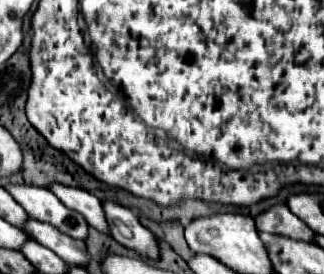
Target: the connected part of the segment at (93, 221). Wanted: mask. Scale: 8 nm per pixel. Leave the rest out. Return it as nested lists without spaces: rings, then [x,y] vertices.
[[[51,185],[51,191],[73,211],[79,211],[87,223],[97,229],[99,233],[105,233],[111,237],[111,229],[109,229],[109,223],[105,219],[105,211],[103,211],[103,205],[101,201],[87,193],[87,191],[81,191],[81,189],[75,189],[75,187],[65,187],[65,185]]]

